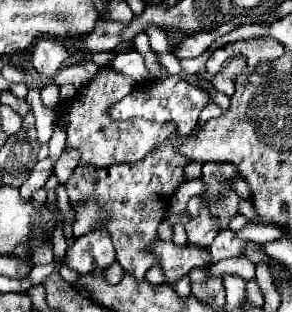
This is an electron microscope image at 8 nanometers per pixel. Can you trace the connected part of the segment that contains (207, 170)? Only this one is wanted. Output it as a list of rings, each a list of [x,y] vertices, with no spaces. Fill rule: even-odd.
[[[204,163],[202,167],[202,181],[206,183],[206,193],[202,197],[208,201],[208,209],[212,209],[212,215],[222,227],[238,213],[240,197],[230,189],[230,181],[236,175],[236,167],[228,163]]]

